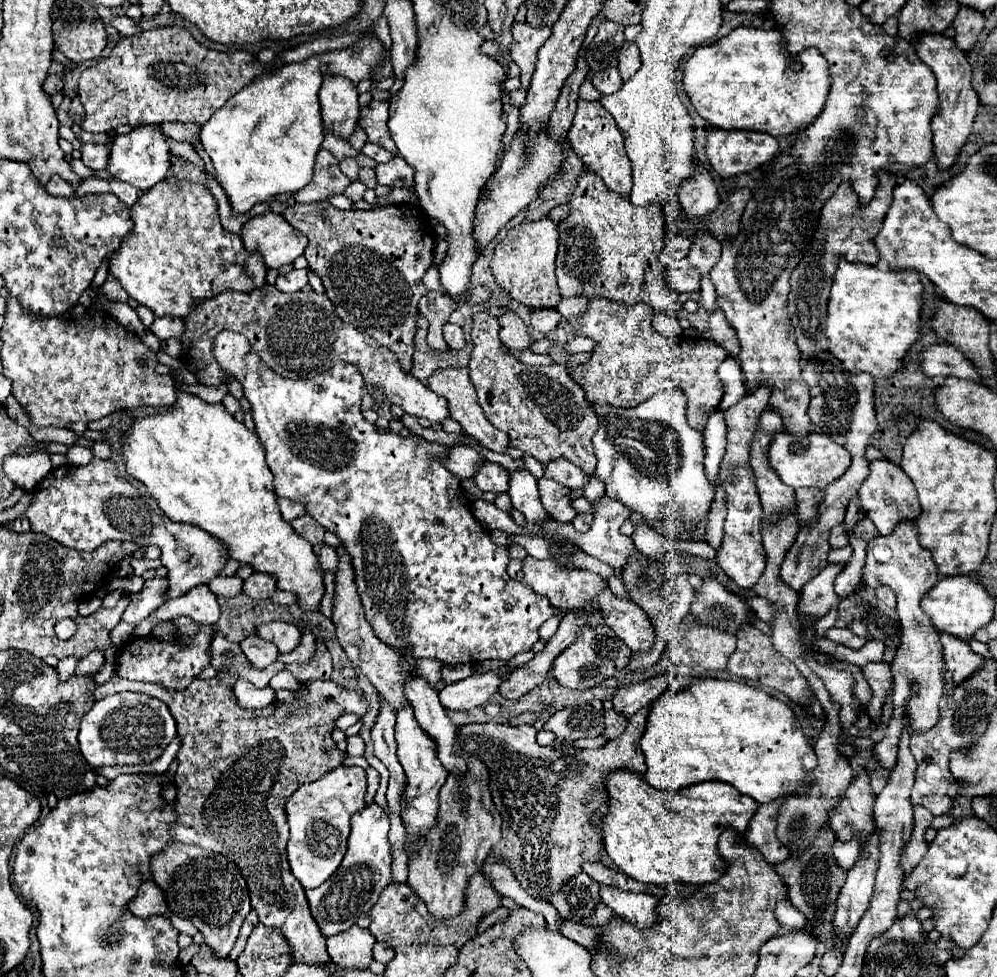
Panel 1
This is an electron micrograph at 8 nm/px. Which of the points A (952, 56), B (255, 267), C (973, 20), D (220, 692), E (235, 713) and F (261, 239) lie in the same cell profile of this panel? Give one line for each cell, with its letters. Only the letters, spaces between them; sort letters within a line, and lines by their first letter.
A
B
C
D E
F

